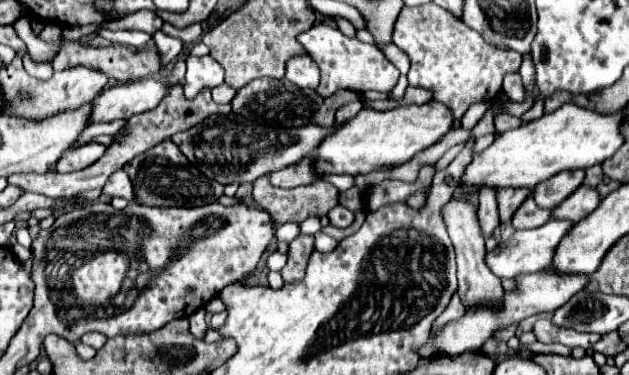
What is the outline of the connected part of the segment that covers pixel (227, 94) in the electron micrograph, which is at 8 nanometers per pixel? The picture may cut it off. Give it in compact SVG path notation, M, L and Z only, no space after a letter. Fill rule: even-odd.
M222 83L222 85L212 89L212 99L214 101L232 101L234 95L236 95L236 91L230 85L226 85L226 83Z

